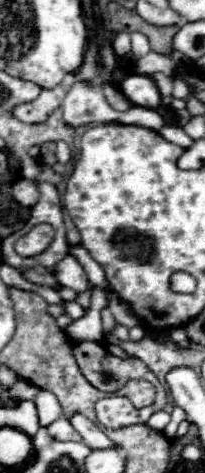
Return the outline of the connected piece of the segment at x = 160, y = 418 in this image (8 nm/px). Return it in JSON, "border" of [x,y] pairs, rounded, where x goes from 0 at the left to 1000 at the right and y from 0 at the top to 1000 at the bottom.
{"border":[[[766,869],[737,877],[737,886],[717,890],[727,903],[746,903],[756,911],[795,911],[829,890],[829,877],[805,869]]]}

